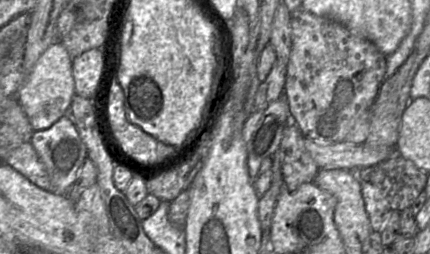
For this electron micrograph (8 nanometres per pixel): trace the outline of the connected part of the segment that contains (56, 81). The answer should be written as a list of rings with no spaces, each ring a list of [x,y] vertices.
[[[61,42],[51,44],[40,56],[16,94],[16,98],[28,117],[33,130],[51,127],[66,115],[75,94],[72,74],[72,58]]]

